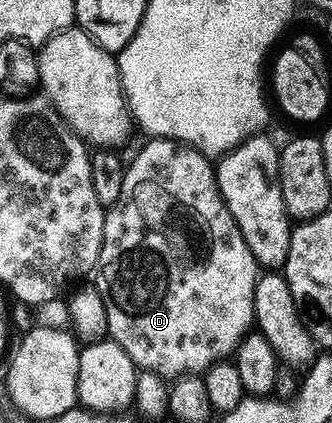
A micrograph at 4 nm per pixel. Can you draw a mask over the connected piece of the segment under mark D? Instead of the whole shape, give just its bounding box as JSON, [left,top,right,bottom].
[96,138,260,377]

